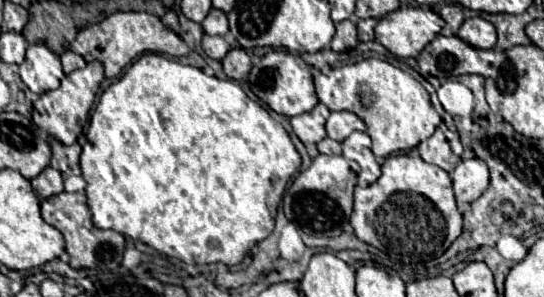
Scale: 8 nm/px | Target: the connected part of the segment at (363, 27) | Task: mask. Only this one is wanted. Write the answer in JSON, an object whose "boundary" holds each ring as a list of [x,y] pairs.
{"boundary":[[[359,19],[357,21],[357,31],[359,31],[359,41],[373,41],[373,29],[377,25],[377,19]]]}

